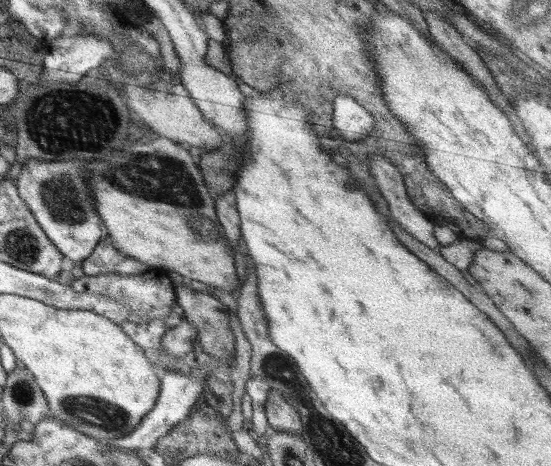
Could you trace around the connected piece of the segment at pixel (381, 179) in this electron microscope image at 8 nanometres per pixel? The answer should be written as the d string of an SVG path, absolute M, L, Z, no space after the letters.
M371 153L371 159L367 160L367 165L388 203L394 221L429 249L440 251L434 235L435 225L408 199L402 174L397 167L379 153Z

